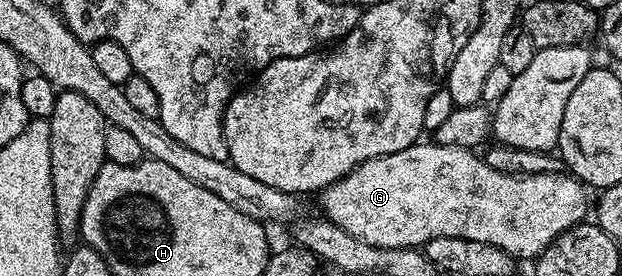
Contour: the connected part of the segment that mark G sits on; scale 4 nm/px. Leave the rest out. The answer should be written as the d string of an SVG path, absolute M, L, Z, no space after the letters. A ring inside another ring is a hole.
M415 143L404 151L396 151L392 155L380 155L376 159L368 159L357 165L348 175L344 175L344 179L340 179L321 190L320 198L322 197L322 209L326 212L323 213L325 220L336 223L336 227L344 227L344 231L348 231L348 235L356 235L356 239L364 239L364 243L372 243L372 247L416 249L425 247L432 239L440 239L440 235L452 235L456 239L476 239L476 243L492 243L492 247L500 247L500 251L506 251L515 259L522 259L522 257L537 259L560 234L568 231L574 225L583 224L587 220L586 193L588 194L588 189L573 175L567 175L565 172L523 173L521 177L504 175L504 171L496 171L496 167L488 167L488 163L477 152L460 147L444 147L437 143L422 144Z

